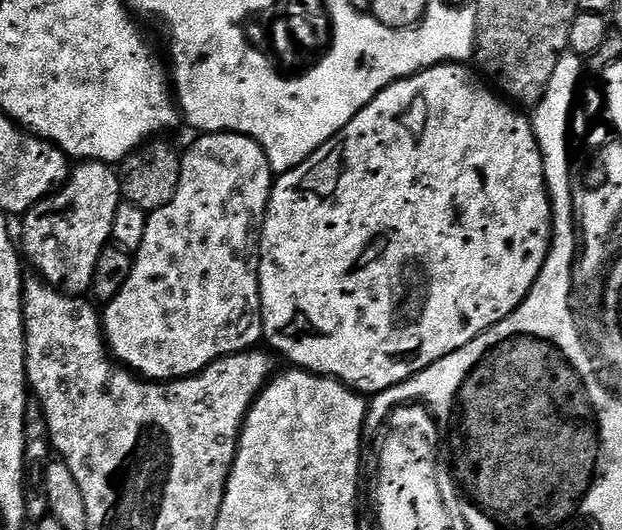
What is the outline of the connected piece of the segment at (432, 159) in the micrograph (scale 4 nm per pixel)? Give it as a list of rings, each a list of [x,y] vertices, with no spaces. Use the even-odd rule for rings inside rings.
[[[442,64],[432,66],[429,70],[420,70],[418,74],[413,74],[409,78],[397,79],[383,92],[379,92],[379,96],[375,96],[375,100],[371,100],[371,104],[364,106],[335,137],[323,143],[307,160],[303,160],[303,164],[280,175],[274,181],[273,190],[269,194],[269,210],[265,214],[265,224],[261,227],[261,271],[259,272],[261,329],[264,341],[266,343],[269,341],[294,367],[307,370],[310,374],[336,378],[338,382],[344,382],[349,389],[356,390],[365,396],[382,394],[387,388],[391,388],[395,384],[403,384],[411,376],[415,376],[431,364],[443,360],[443,356],[471,344],[471,340],[475,340],[480,334],[487,332],[507,316],[511,316],[511,312],[515,312],[515,308],[519,308],[519,304],[523,304],[523,300],[531,292],[531,288],[549,255],[549,243],[553,240],[553,210],[555,207],[549,202],[549,187],[545,184],[545,165],[541,159],[537,133],[533,131],[532,121],[528,117],[524,118],[521,115],[524,113],[520,109],[514,108],[504,97],[494,93],[476,73],[473,75],[468,70],[469,68],[465,64]]]

